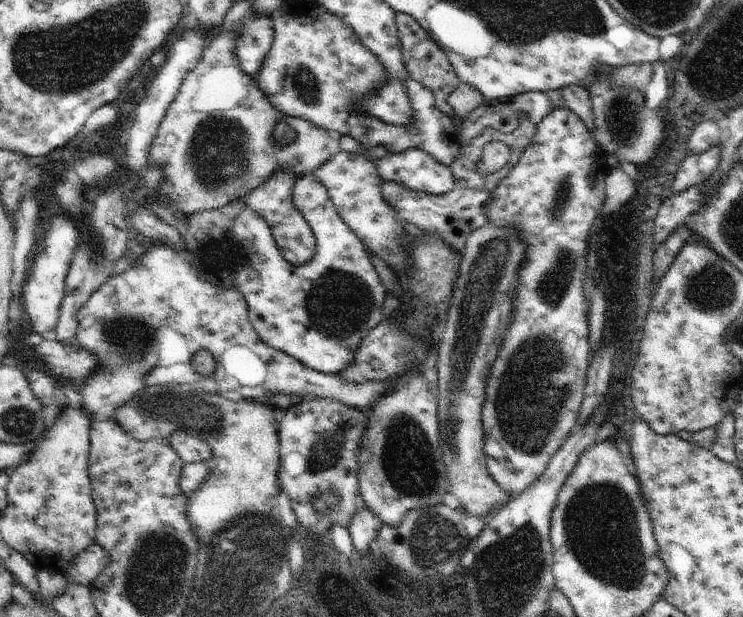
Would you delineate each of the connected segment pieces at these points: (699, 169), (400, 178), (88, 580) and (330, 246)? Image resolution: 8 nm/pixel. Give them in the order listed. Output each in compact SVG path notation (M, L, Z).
M722 145L701 154L687 155L680 163L673 181L673 190L680 194L692 186L708 181L721 164Z
M408 148L406 152L388 154L384 158L374 160L377 172L383 182L393 182L401 186L404 193L433 194L440 196L452 191L455 187L455 178L451 166L440 164L440 160L434 160L424 148Z
M96 542L88 546L80 556L76 556L76 560L72 562L72 566L68 566L64 577L68 583L90 585L110 562L112 558L109 556L108 548Z
M311 173L298 177L292 194L294 206L306 218L315 238L314 256L303 265L296 266L288 262L277 248L264 218L245 207L234 218L234 224L230 228L236 242L234 255L237 276L233 281L235 288L242 293L246 301L249 321L264 344L293 356L312 370L336 375L336 372L349 365L354 350L363 338L386 320L383 309L386 288L382 286L370 262L367 248L341 220L325 186L316 180L316 176Z

